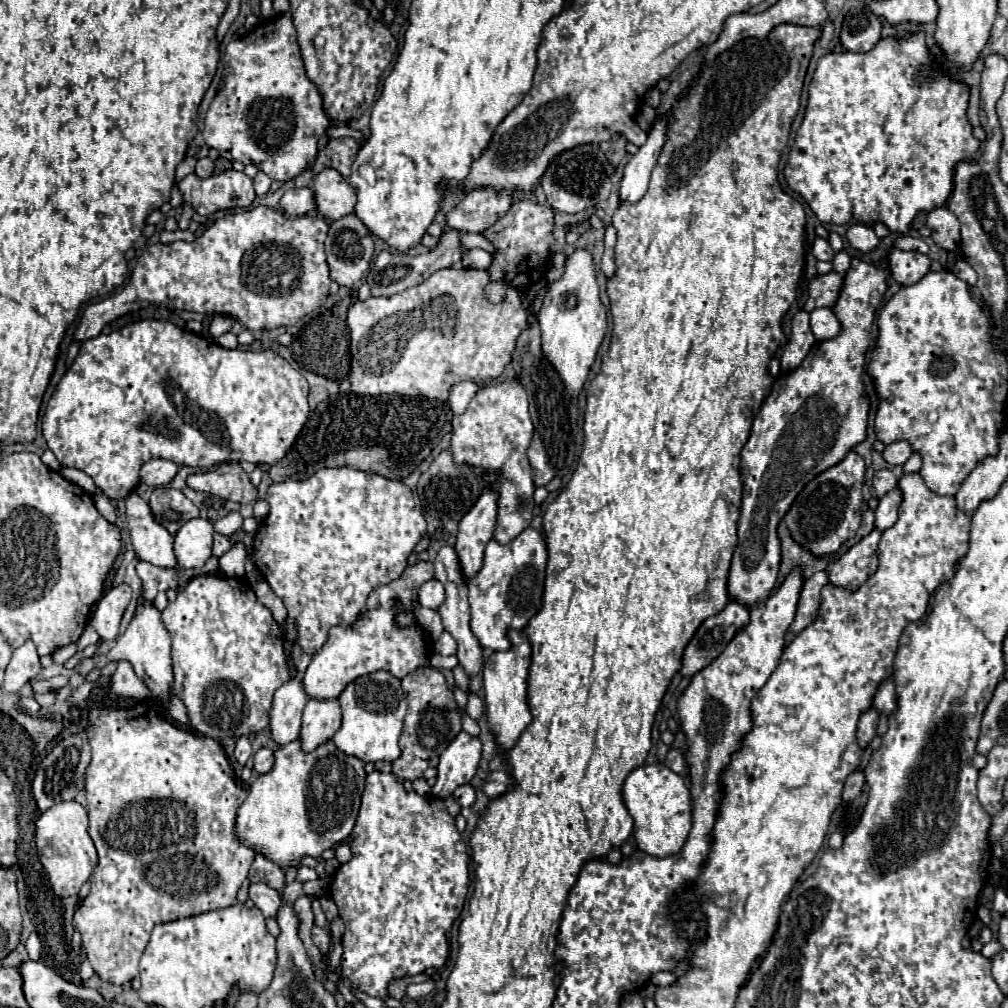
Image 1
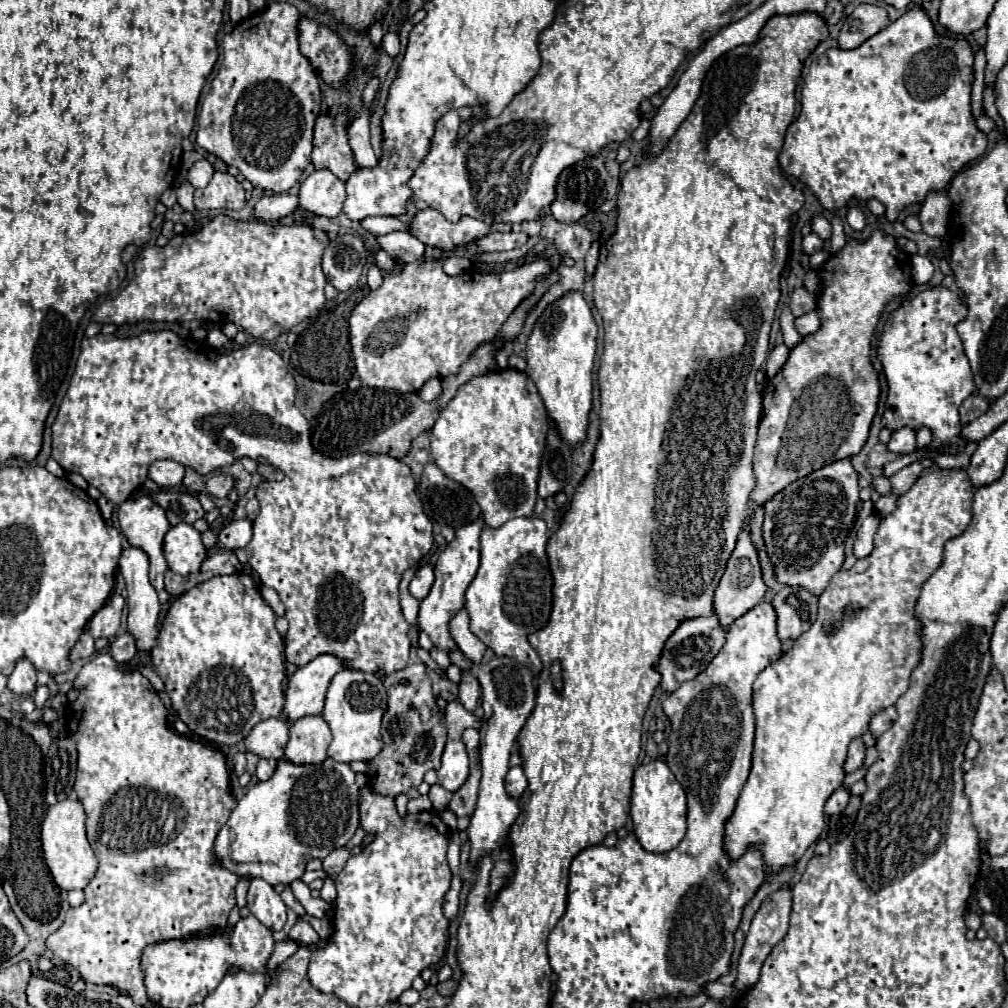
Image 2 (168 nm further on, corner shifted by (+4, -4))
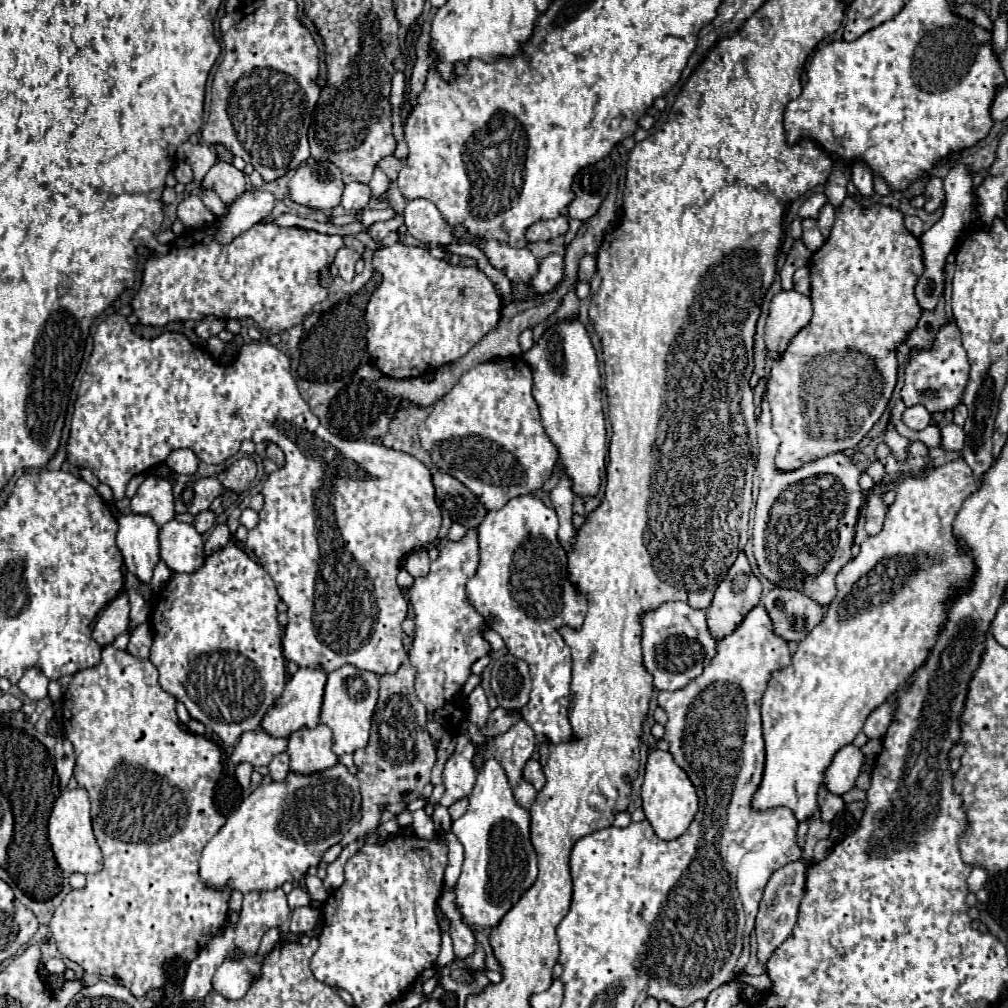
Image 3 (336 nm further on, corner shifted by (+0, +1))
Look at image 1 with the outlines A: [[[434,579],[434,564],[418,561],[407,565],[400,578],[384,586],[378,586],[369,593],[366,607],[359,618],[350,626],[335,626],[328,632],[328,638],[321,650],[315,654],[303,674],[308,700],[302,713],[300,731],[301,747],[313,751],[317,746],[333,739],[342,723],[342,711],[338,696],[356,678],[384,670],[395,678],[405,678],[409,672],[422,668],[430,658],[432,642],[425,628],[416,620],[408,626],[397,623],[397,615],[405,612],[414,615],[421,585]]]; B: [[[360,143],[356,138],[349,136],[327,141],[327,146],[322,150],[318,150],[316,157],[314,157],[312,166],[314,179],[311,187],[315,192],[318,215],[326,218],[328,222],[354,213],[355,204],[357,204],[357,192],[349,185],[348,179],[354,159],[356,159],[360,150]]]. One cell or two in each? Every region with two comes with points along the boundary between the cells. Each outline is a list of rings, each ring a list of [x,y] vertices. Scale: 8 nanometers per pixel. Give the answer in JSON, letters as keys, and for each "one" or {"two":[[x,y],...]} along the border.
{"A":{"two":[[310,698],[324,698],[337,698]]},"B":{"two":[[314,177],[325,167],[332,167],[347,179]]}}

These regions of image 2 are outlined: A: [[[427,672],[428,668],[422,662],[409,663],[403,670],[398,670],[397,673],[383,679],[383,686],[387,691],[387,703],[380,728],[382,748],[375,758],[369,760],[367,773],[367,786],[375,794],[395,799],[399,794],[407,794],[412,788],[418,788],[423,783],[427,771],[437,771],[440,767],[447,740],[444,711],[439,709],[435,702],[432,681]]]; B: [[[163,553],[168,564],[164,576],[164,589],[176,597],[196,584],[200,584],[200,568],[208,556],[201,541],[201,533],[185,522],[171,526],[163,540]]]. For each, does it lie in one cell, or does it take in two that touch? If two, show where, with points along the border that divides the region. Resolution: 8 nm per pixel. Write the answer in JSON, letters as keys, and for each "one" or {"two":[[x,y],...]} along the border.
{"A":"one","B":{"two":[[168,569],[181,575],[191,572],[197,573]]}}

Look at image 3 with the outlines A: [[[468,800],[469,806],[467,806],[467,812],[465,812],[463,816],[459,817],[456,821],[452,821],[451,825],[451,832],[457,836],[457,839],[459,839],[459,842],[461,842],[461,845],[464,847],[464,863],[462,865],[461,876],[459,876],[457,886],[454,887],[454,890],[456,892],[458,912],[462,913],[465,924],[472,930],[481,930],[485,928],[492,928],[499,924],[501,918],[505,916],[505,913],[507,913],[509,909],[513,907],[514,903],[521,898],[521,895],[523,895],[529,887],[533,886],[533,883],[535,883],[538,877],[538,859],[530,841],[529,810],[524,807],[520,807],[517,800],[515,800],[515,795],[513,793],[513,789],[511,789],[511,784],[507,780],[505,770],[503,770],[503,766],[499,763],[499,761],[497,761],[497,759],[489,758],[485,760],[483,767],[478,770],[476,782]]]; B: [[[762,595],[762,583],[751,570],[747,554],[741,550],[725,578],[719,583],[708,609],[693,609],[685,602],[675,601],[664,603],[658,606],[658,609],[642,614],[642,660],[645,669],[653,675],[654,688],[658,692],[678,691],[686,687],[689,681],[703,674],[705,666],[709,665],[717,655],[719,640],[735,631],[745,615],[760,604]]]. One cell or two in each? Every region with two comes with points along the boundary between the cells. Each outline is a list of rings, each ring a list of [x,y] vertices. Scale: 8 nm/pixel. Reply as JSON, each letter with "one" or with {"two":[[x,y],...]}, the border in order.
{"A":"one","B":{"two":[[706,610],[706,623],[710,632],[718,640]]}}

